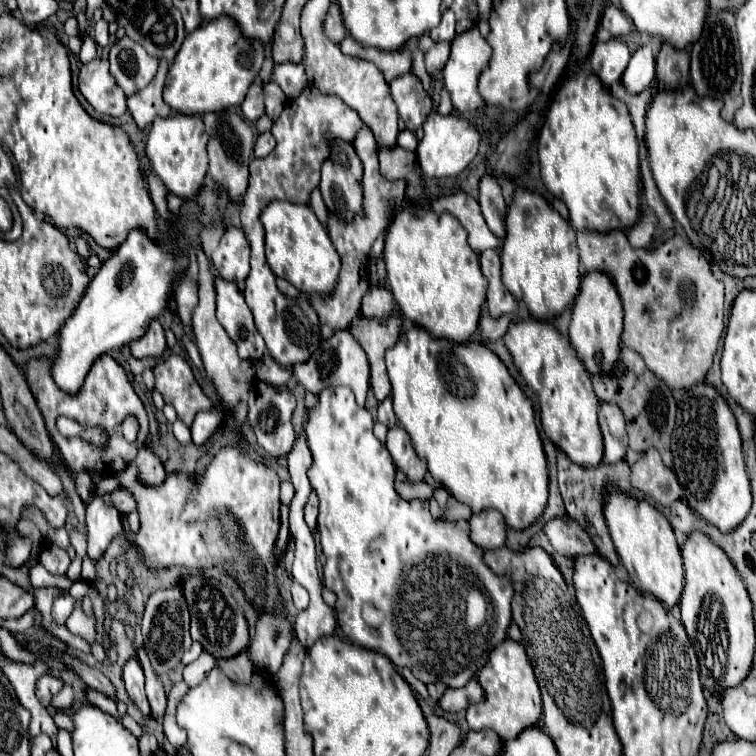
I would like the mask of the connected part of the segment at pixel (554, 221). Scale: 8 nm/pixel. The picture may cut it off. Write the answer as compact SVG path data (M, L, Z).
M518 188L506 214L506 238L500 248L502 282L522 300L534 318L548 320L560 316L574 302L580 286L580 260L574 250L574 234L568 222L536 192Z

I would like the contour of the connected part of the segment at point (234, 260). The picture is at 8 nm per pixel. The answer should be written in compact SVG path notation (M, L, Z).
M226 228L218 248L212 252L212 262L224 280L236 284L246 280L250 272L250 246L242 228Z

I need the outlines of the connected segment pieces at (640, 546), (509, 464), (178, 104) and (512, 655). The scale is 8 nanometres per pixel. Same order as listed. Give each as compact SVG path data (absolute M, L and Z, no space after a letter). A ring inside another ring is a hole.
M614 490L614 494L606 498L606 524L610 528L616 552L628 570L630 582L638 590L660 598L666 608L676 606L684 588L684 566L672 526L664 514L652 506L646 506L646 502L634 500L622 490Z
M412 326L410 330L402 332L396 346L392 350L386 352L386 366L388 366L388 376L390 376L390 384L392 384L392 402L394 402L394 412L396 418L400 420L402 428L410 434L414 450L418 452L418 456L422 460L426 460L428 464L428 472L432 474L432 478L440 484L444 484L446 490L452 492L452 496L464 504L470 504L474 512L482 512L482 508L496 508L502 512L502 516L506 518L506 524L512 526L514 530L524 530L528 528L532 522L538 520L538 516L542 514L542 510L546 508L548 502L548 466L546 466L546 454L540 442L540 434L536 430L534 424L534 410L532 410L532 402L526 398L526 394L520 390L520 386L516 384L516 396L506 392L504 382L516 382L508 368L504 366L504 362L492 352L488 350L484 344L480 342L466 342L466 344L452 344L452 342L442 342L442 340L434 340L424 328L420 326Z
M222 16L210 20L186 36L182 48L178 50L170 66L166 88L164 88L164 100L172 106L172 110L178 110L182 114L206 114L206 112L220 112L230 106L240 106L250 86L254 84L264 64L264 58L266 58L266 46L256 38L246 38L242 30L238 30L238 24L234 24L232 18Z
M506 638L502 644L498 644L496 650L492 650L486 668L480 670L478 682L484 688L486 700L468 708L466 720L470 730L494 730L502 740L510 740L516 738L524 728L538 722L542 714L540 690L526 650L520 642Z

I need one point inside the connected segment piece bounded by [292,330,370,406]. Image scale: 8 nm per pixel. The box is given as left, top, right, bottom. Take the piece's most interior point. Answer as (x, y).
(339, 360)

